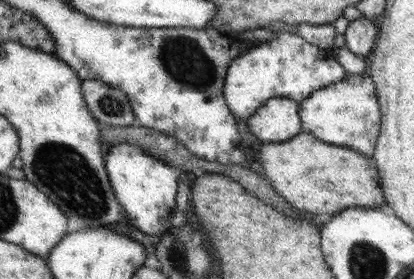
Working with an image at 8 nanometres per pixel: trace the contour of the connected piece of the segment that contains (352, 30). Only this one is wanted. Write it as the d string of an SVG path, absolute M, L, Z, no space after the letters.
M364 18L356 19L350 22L343 34L345 47L366 59L378 43L378 33L379 23L364 20Z

